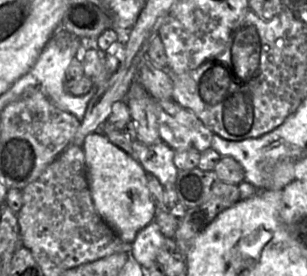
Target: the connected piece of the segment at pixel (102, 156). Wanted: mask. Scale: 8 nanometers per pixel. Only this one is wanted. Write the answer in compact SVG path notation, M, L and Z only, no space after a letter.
M99 130L85 137L82 148L96 211L122 241L131 244L137 233L155 219L155 205L147 185L147 173L132 156L111 143Z

